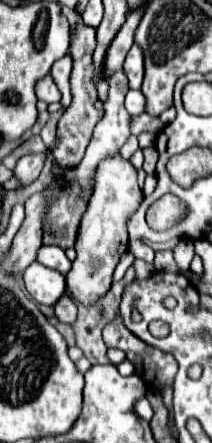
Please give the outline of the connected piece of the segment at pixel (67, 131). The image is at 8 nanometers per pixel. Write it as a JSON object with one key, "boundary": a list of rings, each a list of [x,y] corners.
{"boundary":[[[79,26],[75,32],[75,38],[71,40],[71,56],[73,56],[71,94],[73,94],[73,102],[59,120],[57,146],[53,148],[53,156],[63,168],[73,168],[83,160],[85,148],[89,146],[89,140],[93,136],[93,128],[95,128],[97,120],[101,120],[101,116],[103,116],[99,110],[93,108],[93,102],[97,100],[97,90],[93,88],[93,60],[91,60],[93,48],[95,48],[95,28]]]}

